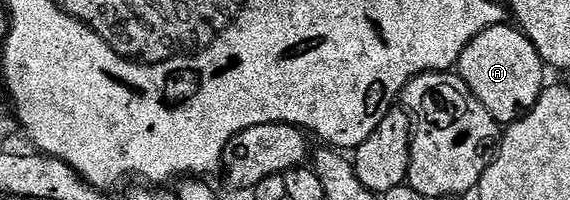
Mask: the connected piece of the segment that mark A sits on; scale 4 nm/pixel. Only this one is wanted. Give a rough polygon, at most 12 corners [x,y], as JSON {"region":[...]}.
{"region":[[504,22],[465,46],[457,75],[510,126],[543,93],[545,65]]}

